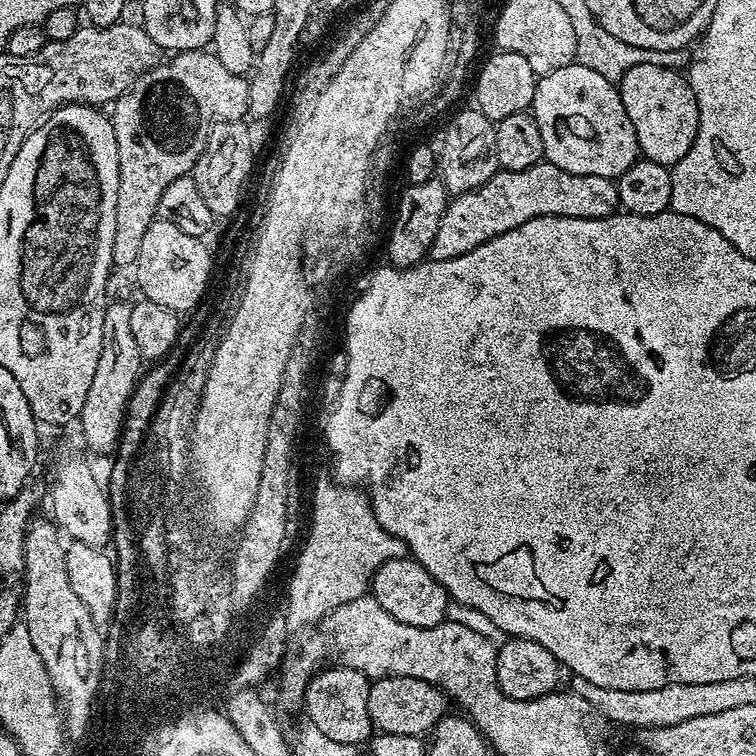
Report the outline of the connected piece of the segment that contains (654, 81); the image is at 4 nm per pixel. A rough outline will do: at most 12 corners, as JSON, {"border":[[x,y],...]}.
{"border":[[626,70],[618,87],[640,156],[669,166],[700,125],[687,75]]}

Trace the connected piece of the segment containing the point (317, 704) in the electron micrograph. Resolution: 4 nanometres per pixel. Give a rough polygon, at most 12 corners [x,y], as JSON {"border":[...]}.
{"border":[[328,666],[304,690],[307,723],[334,742],[373,735],[369,677]]}

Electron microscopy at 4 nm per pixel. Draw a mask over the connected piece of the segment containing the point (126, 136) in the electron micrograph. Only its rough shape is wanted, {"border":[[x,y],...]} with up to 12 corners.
{"border":[[177,52],[114,101],[112,263],[135,265],[170,182],[212,125],[248,116],[248,80]]}

